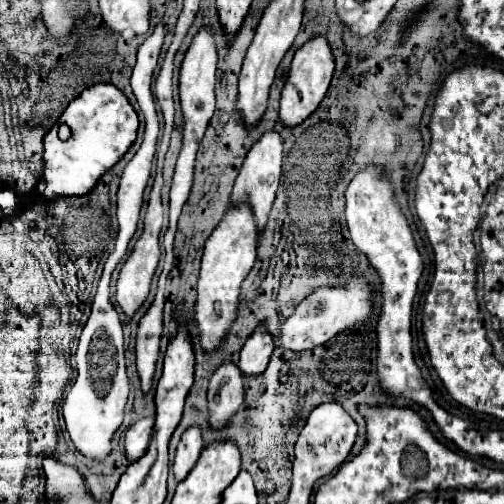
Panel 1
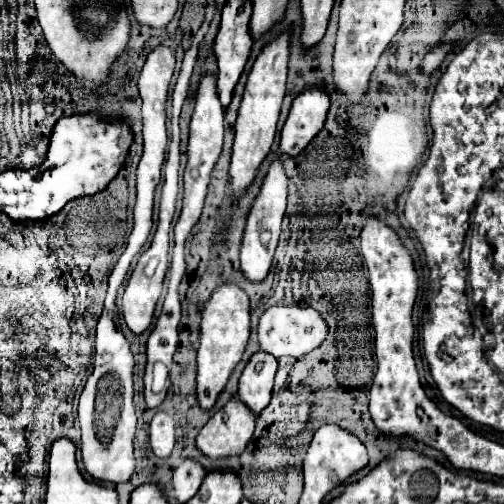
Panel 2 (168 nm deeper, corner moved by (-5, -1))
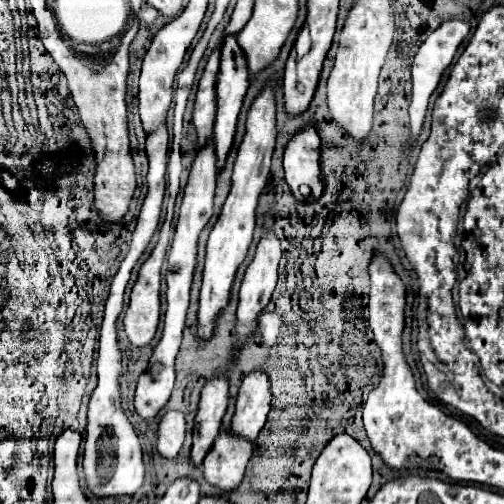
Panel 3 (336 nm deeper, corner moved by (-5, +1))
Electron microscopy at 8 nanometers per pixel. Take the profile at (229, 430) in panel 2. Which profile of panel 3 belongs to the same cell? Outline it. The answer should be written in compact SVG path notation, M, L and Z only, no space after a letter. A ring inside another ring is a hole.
M222 428L218 440L214 440L214 448L202 460L204 478L220 490L234 490L244 476L250 456L252 442L238 440L238 436L230 436L230 430Z

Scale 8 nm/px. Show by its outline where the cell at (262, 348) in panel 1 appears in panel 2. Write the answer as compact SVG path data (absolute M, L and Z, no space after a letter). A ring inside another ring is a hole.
M256 352L240 376L238 400L246 404L254 416L260 416L260 412L270 404L276 366L278 362L272 354Z

